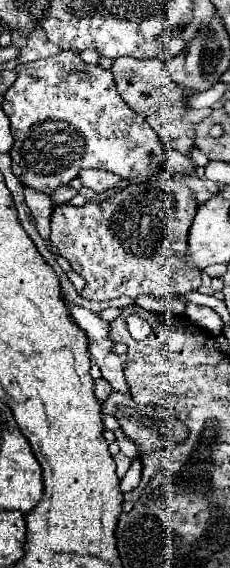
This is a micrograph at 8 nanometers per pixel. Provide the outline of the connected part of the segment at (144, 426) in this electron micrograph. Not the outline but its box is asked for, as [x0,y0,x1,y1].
[102,392,188,458]

